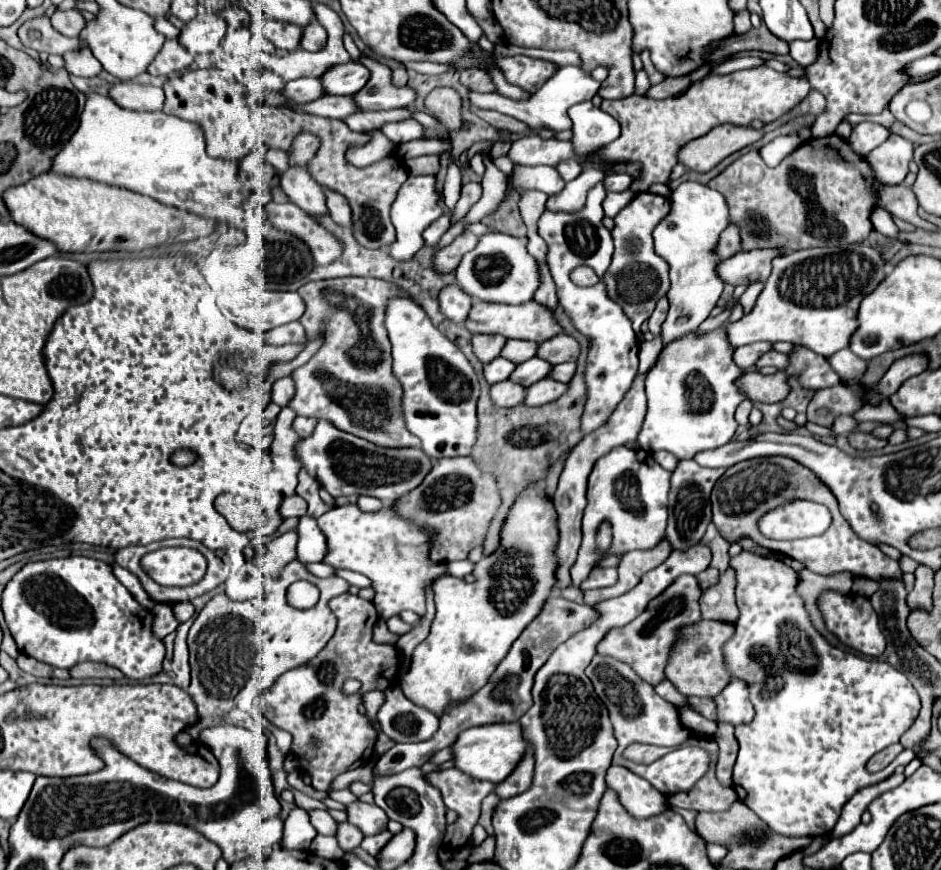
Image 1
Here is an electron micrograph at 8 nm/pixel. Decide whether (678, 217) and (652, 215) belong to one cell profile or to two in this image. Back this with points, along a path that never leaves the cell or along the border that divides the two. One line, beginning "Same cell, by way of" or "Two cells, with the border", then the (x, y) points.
Two cells, with the border (667, 295), (670, 288), (670, 266), (655, 250), (653, 230), (671, 211), (670, 199)

